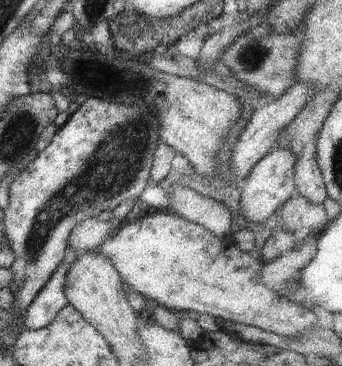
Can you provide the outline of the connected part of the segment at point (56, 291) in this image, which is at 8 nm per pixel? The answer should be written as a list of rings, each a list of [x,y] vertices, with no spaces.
[[[68,246],[60,268],[55,270],[51,279],[38,291],[35,300],[24,312],[25,329],[37,330],[46,327],[59,314],[59,311],[69,304],[65,296],[66,275],[68,268],[77,257],[79,256],[71,249],[71,246]]]

